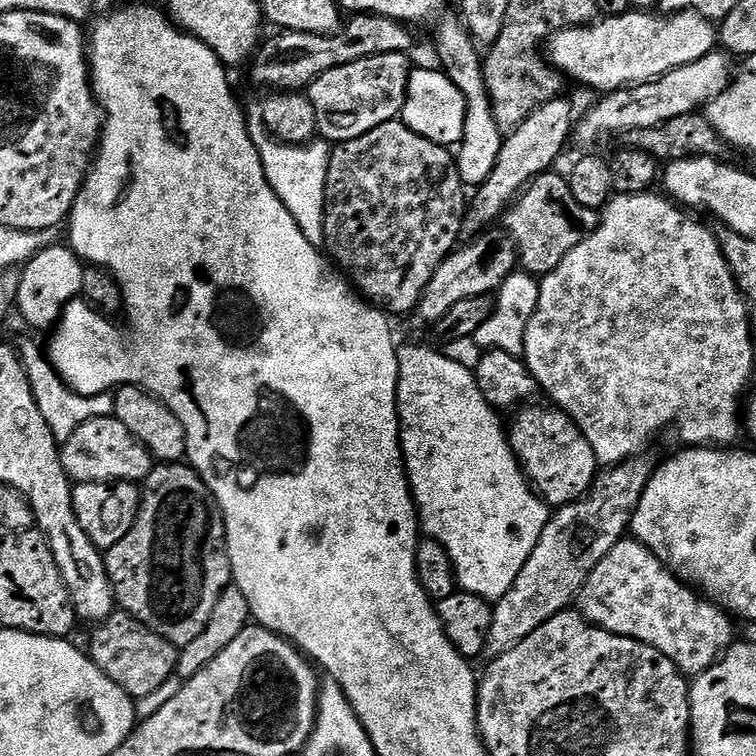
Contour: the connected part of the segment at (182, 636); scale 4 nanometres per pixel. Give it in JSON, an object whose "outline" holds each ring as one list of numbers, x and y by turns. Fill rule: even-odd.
{"outline":[[157,463,153,467,152,473,142,482,140,509,136,515,134,526,130,526,130,534,126,534,126,538,122,538,122,542,118,542,118,546,107,549,104,565,112,583,112,590,116,595,117,605,123,611,138,622,142,622,142,626,154,630,154,634,160,634,162,638,166,638,177,650,186,647,190,642,194,642,194,638,198,638,198,634,202,634,202,630,206,630,206,622,210,622,210,613,214,611,214,602,218,602,218,594,222,594,222,590,226,590,228,585,233,583,232,567,228,561,228,544,224,541,224,517,220,515,216,501,212,498,212,491,205,486,204,479,187,463]]}

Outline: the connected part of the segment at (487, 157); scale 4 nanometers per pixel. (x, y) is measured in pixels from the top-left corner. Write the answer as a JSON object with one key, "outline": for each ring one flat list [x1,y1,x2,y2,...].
{"outline":[[459,15,448,16,441,22,440,29,436,32,436,52,440,55,441,62,444,63,441,64,443,71,448,73,454,86,462,90,466,102,464,137,460,139,455,158,456,169,460,171,460,177,468,186,482,185,486,182,486,178,490,178,494,170,494,162,498,162,500,157,502,143,502,133,492,118,488,91,485,88,482,56,476,51,478,51,478,45,472,39]]}

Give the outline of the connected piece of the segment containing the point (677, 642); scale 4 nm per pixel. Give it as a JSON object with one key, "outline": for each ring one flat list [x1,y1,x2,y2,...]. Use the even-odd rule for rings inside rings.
{"outline":[[635,538,619,540,614,550,594,566,580,591,578,611,598,628,654,646,688,678,703,674,734,643,733,617,689,588]]}

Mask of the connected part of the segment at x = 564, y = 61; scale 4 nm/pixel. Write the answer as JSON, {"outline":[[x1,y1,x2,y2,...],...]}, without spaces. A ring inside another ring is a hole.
{"outline":[[630,10,621,16,606,16,597,19,595,22,581,26,579,28,564,28,551,37,550,43,547,45,550,57,550,63,557,72,563,74,569,81,577,80,580,84,585,84,588,88,600,92,596,94,607,94,609,92,617,92,620,88,631,88,637,84,648,84,652,80,658,79,659,76,665,76,667,72,678,70,682,66,686,66,690,62,698,62,706,54,710,54,718,44,718,28,713,21,708,20,705,16,700,16,696,12,678,12,675,14,649,14,644,10]]}

